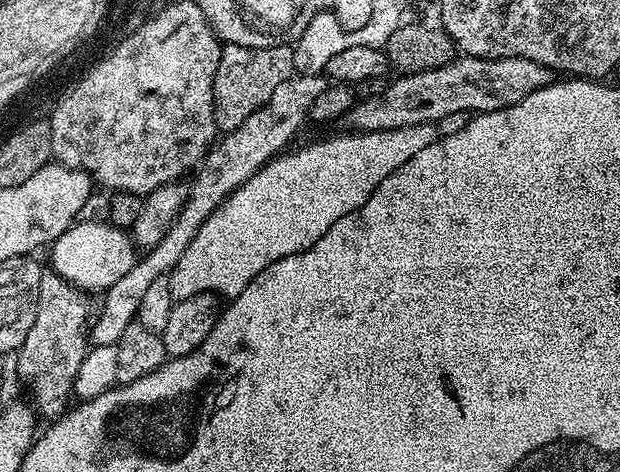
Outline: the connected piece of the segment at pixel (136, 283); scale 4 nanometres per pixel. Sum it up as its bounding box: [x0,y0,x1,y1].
[90,72,330,347]

